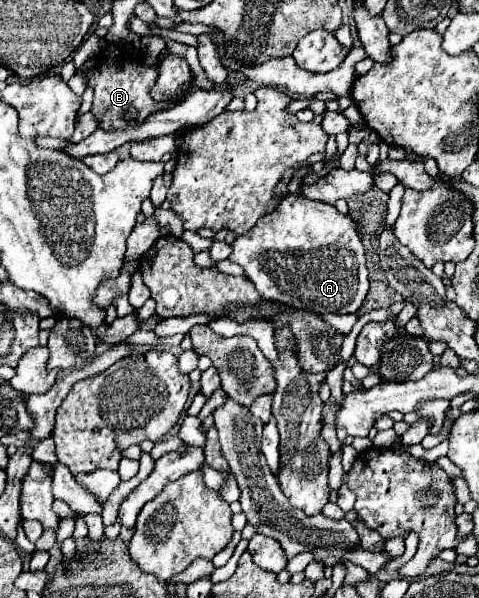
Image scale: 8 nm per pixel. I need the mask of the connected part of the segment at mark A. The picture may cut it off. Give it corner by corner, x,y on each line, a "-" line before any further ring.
289,194
279,204
279,208
275,208
267,216
261,216
247,234
237,236
231,248
233,252
229,260
245,270
245,278
255,284
257,292
267,300
277,300
291,308
315,310
317,314
327,314
327,312
349,314
361,308
369,292
365,252
363,252
361,238
355,230
355,224
351,216
339,214
337,208
331,204

